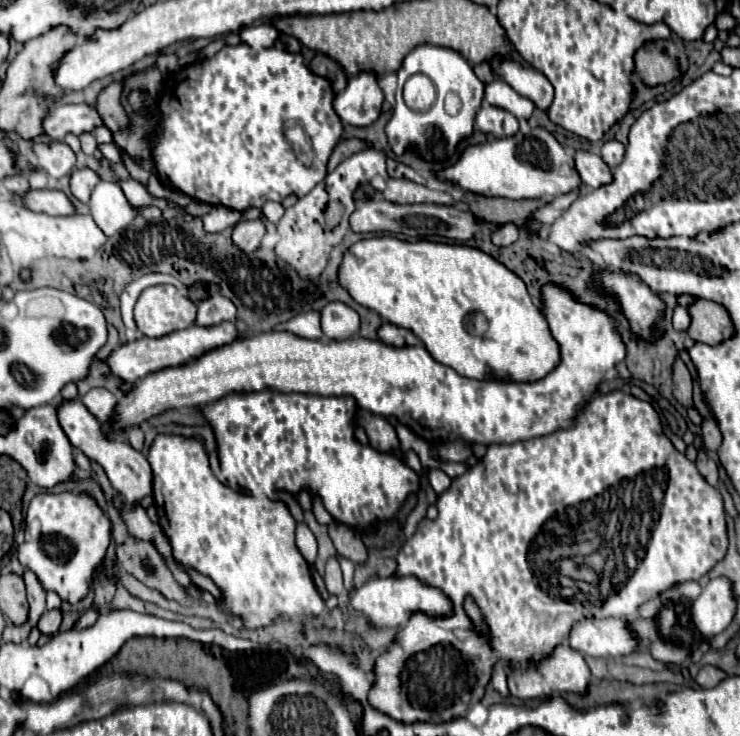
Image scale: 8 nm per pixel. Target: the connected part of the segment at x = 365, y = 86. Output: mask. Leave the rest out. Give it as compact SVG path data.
M361 72L349 80L341 94L335 96L333 110L351 126L369 126L379 118L383 100L385 94L377 78L369 72Z

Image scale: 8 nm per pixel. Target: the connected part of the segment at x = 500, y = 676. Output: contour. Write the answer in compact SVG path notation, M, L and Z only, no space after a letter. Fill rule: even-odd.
M497 662L497 666L495 666L491 682L493 682L495 690L497 690L503 698L509 698L509 692L507 692L507 674L505 674L505 670L503 670L503 664L501 664L501 662Z

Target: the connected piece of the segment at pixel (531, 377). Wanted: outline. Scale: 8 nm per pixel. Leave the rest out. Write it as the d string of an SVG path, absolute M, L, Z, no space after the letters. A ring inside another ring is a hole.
M373 236L373 238L365 238L355 242L343 258L341 264L341 284L349 290L349 294L361 304L367 306L375 312L381 314L381 318L389 324L397 324L405 330L411 330L427 348L427 352L441 364L453 368L457 374L465 376L465 378L473 378L473 380L499 380L499 382L535 382L545 378L559 362L561 362L561 352L559 352L559 344L555 342L555 338L549 332L549 324L545 314L541 312L539 306L533 304L525 282L513 274L511 270L507 270L501 262L497 262L495 258L491 258L489 254L477 250L477 248L469 248L469 246L459 246L459 244L441 244L441 242L427 242L427 240L419 240L419 242L407 242L407 240L399 240L399 238L391 238L391 236Z

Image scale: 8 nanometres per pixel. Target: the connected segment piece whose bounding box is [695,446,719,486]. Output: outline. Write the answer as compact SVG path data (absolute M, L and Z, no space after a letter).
M697 446L697 460L695 460L695 464L697 464L697 468L699 468L699 472L707 478L707 482L711 484L711 486L717 486L717 464L715 464L715 460L711 460L707 454L705 454L705 450L701 448L701 446Z

